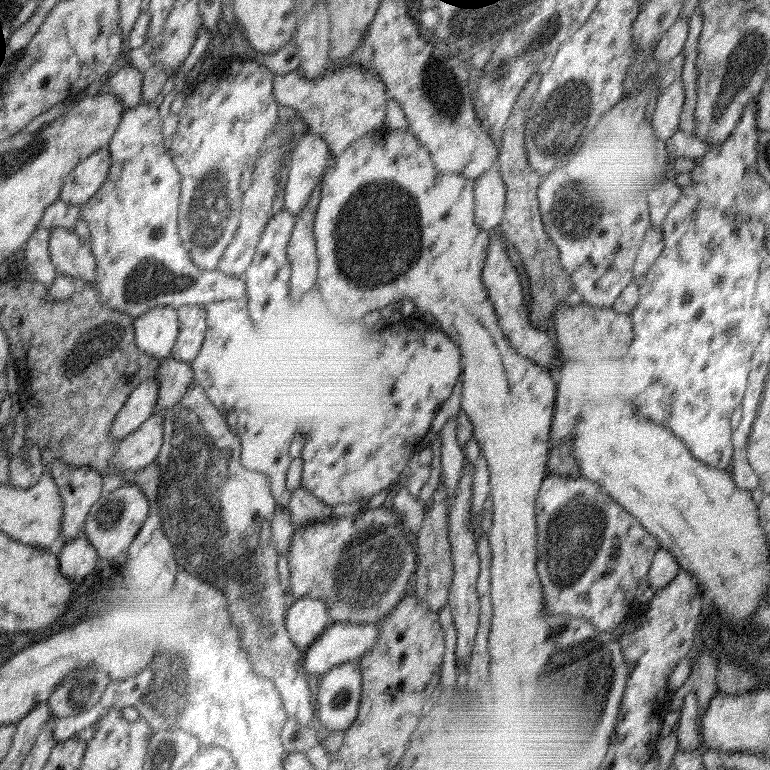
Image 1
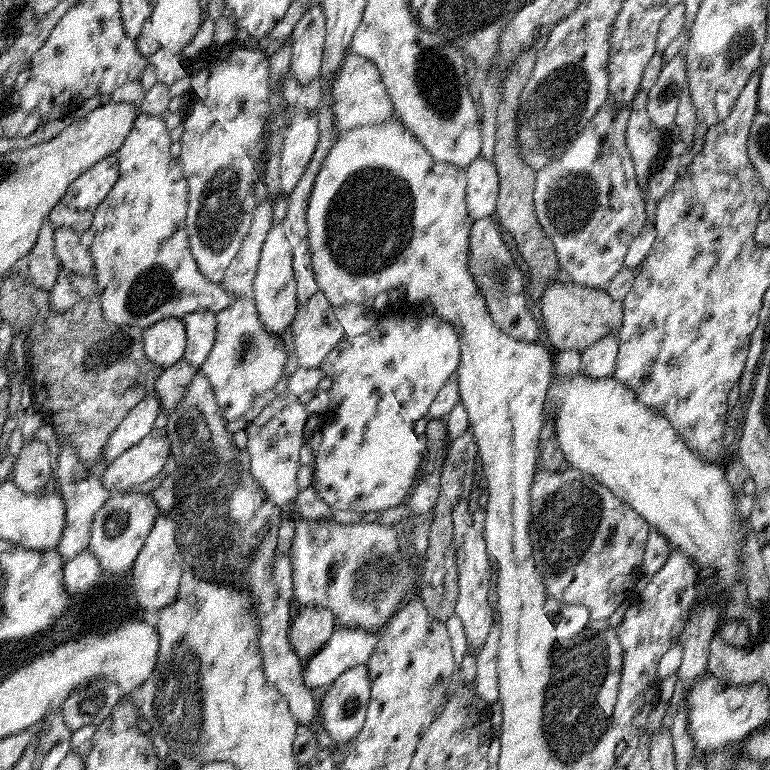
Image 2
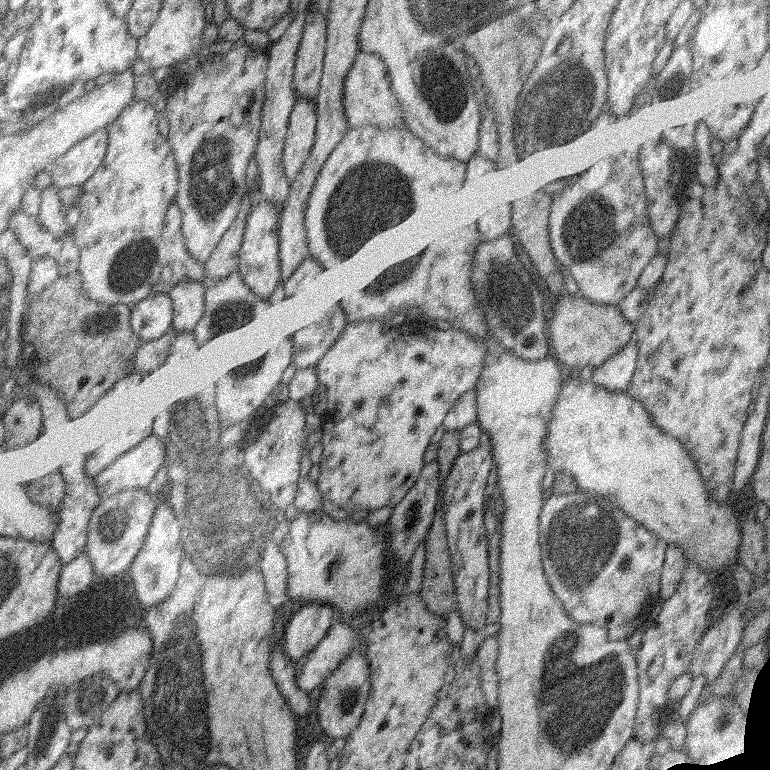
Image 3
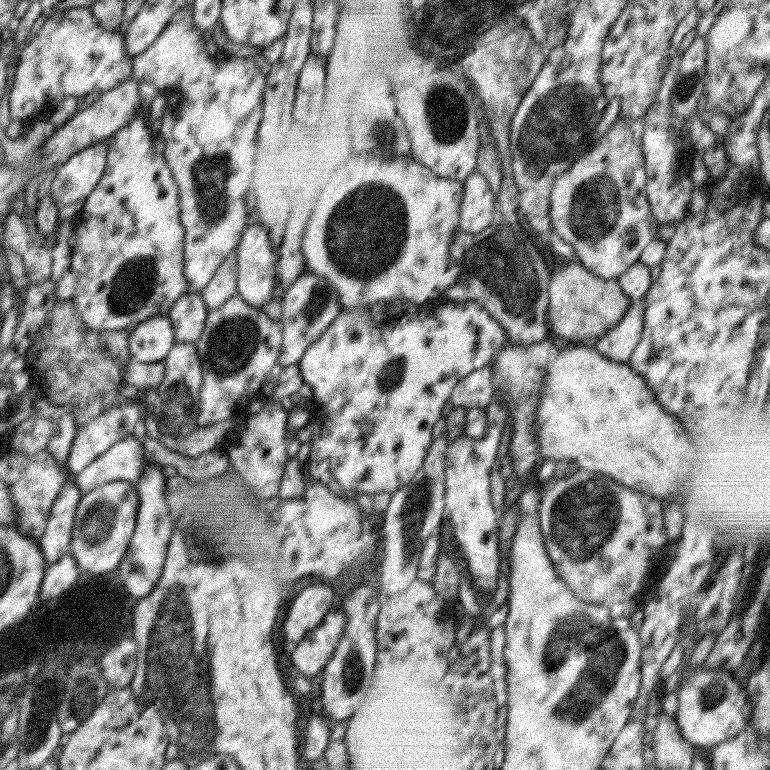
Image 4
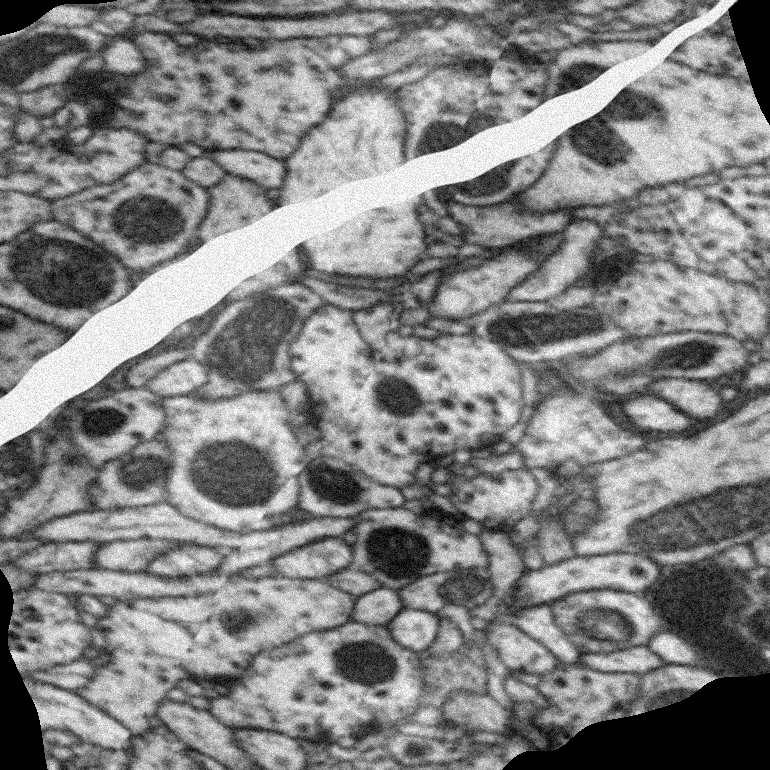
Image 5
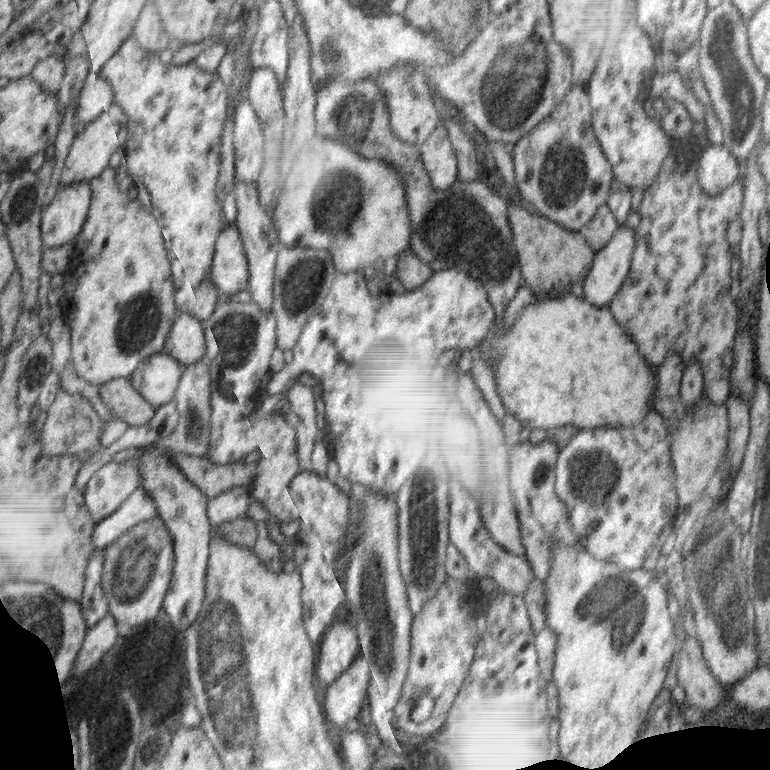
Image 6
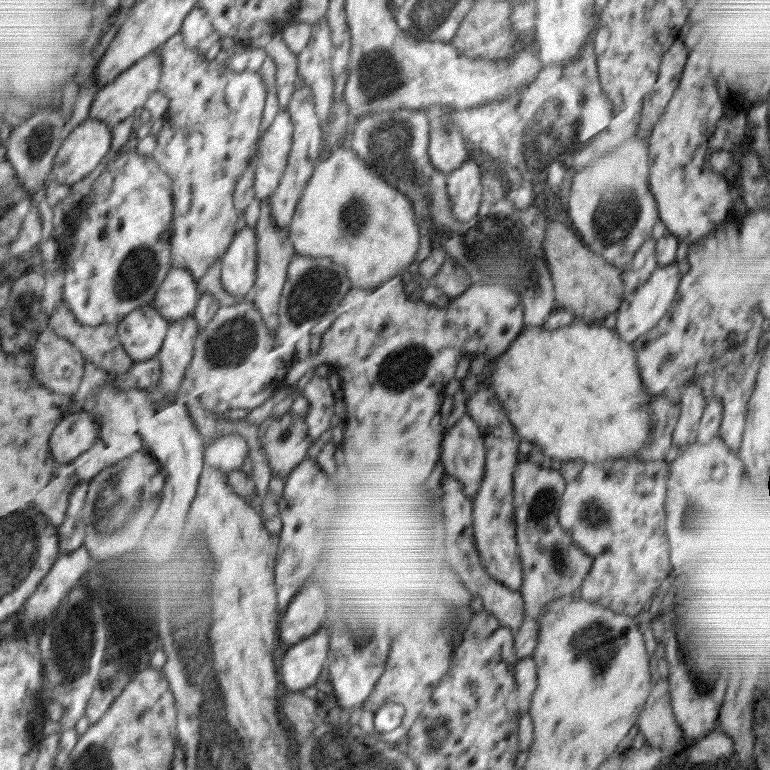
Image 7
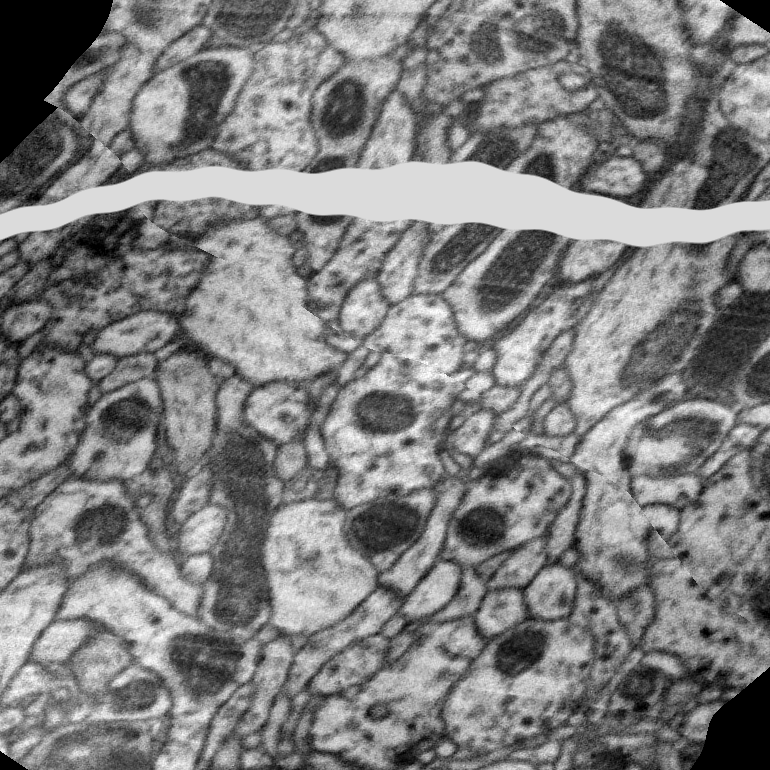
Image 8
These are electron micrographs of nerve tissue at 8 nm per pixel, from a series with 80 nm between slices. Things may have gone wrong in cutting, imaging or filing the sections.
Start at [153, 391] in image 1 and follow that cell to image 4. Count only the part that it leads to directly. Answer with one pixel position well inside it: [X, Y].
[117, 424]

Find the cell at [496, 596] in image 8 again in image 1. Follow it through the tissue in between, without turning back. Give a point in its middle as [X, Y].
[194, 324]

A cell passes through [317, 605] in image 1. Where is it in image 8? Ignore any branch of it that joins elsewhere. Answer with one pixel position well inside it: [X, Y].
[586, 257]

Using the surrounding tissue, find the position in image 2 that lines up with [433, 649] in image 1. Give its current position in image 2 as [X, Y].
[440, 659]

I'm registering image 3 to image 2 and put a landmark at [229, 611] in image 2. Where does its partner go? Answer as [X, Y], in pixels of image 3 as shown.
[227, 612]

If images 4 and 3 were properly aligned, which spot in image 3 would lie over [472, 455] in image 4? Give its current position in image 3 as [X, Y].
[468, 469]

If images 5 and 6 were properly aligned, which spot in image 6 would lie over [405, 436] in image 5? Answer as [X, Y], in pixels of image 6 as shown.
[342, 366]

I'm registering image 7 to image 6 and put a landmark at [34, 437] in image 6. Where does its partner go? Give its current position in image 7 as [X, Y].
[12, 374]

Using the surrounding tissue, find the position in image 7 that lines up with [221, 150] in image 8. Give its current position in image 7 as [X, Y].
[646, 469]

